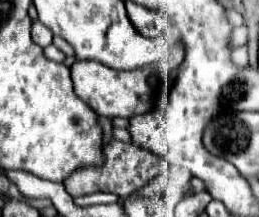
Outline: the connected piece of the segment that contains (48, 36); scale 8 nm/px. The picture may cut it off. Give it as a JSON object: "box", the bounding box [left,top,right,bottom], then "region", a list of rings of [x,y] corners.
{"box":[32,21,52,47],"region":[[[34,21],[32,23],[32,39],[40,45],[40,47],[46,47],[52,43],[52,33],[48,27],[44,27],[40,21]]]}

